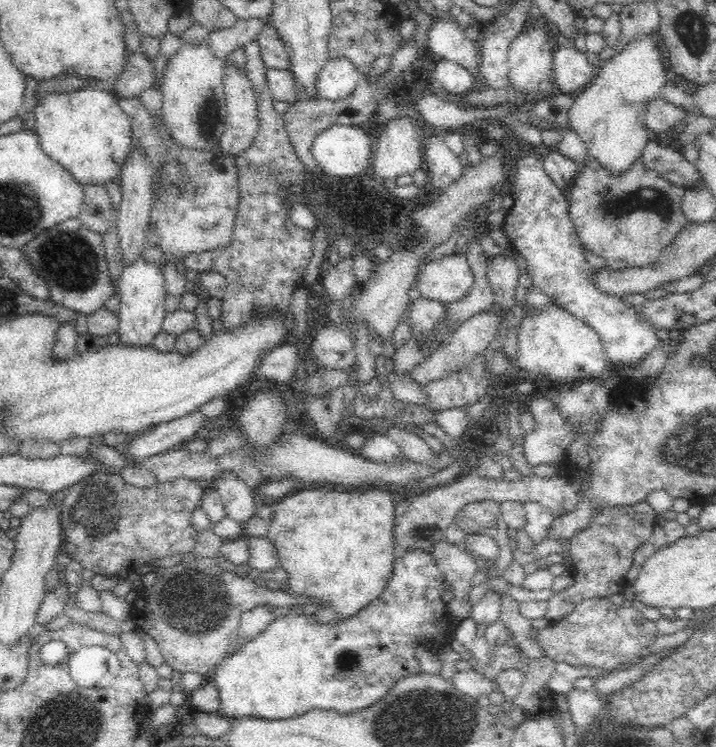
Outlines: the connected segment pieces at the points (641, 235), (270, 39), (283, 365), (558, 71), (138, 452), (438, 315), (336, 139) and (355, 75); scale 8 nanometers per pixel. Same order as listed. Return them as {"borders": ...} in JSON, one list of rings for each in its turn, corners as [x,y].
{"borders":[[[[589,157],[580,166],[565,192],[568,215],[580,245],[594,256],[602,258],[604,268],[619,271],[634,267],[659,267],[659,258],[665,253],[666,247],[690,224],[681,209],[684,190],[685,187],[672,184],[646,167],[640,157],[628,170],[618,175],[604,169],[596,159]]],[[[264,28],[257,40],[262,47],[262,59],[264,59],[266,69],[290,72],[290,68],[292,68],[290,51],[282,43],[274,28]]],[[[290,343],[279,346],[259,366],[259,374],[263,378],[276,382],[292,382],[297,379],[297,372],[302,367],[300,349]]],[[[558,46],[552,56],[552,83],[562,94],[576,94],[596,76],[597,67],[572,47]]],[[[198,410],[182,418],[153,426],[145,433],[128,439],[125,460],[142,460],[183,446],[196,439],[198,432],[206,426],[206,420],[209,418]]],[[[420,298],[410,302],[398,318],[398,322],[407,318],[411,338],[416,341],[418,351],[424,353],[424,358],[443,349],[463,323],[449,320],[447,313],[446,304]]],[[[335,124],[319,134],[313,142],[312,155],[317,169],[332,178],[367,176],[371,167],[375,140],[361,127]]],[[[346,58],[328,60],[316,80],[315,97],[332,103],[348,100],[363,78]]]]}

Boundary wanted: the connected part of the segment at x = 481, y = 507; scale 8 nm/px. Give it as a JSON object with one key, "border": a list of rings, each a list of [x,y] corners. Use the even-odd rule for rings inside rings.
{"border":[[[492,501],[468,504],[455,515],[453,525],[467,536],[472,533],[490,536],[500,546],[506,546],[512,539],[508,526],[501,518],[500,503]]]}

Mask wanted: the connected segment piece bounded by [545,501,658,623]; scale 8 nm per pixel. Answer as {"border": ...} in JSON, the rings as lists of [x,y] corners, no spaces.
{"border":[[[646,503],[634,506],[601,507],[595,511],[587,526],[580,530],[570,542],[570,557],[574,561],[571,576],[574,584],[554,593],[549,602],[545,618],[549,622],[562,620],[581,602],[591,598],[604,598],[627,589],[627,573],[631,568],[634,553],[649,542],[658,519],[654,510]]]}

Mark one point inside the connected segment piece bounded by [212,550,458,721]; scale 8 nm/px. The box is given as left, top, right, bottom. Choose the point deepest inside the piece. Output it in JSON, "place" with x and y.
{"place":[295,665]}

